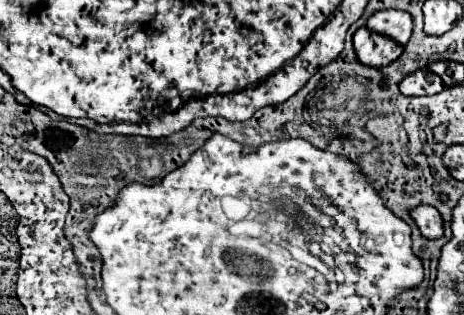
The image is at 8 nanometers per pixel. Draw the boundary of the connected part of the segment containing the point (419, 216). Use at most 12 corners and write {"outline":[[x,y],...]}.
{"outline":[[431,205],[409,211],[427,239],[443,235],[439,211]]}

